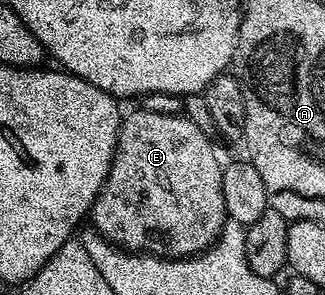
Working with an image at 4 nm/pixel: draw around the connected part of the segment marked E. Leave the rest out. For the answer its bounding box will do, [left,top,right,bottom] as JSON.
[91,112,224,259]

